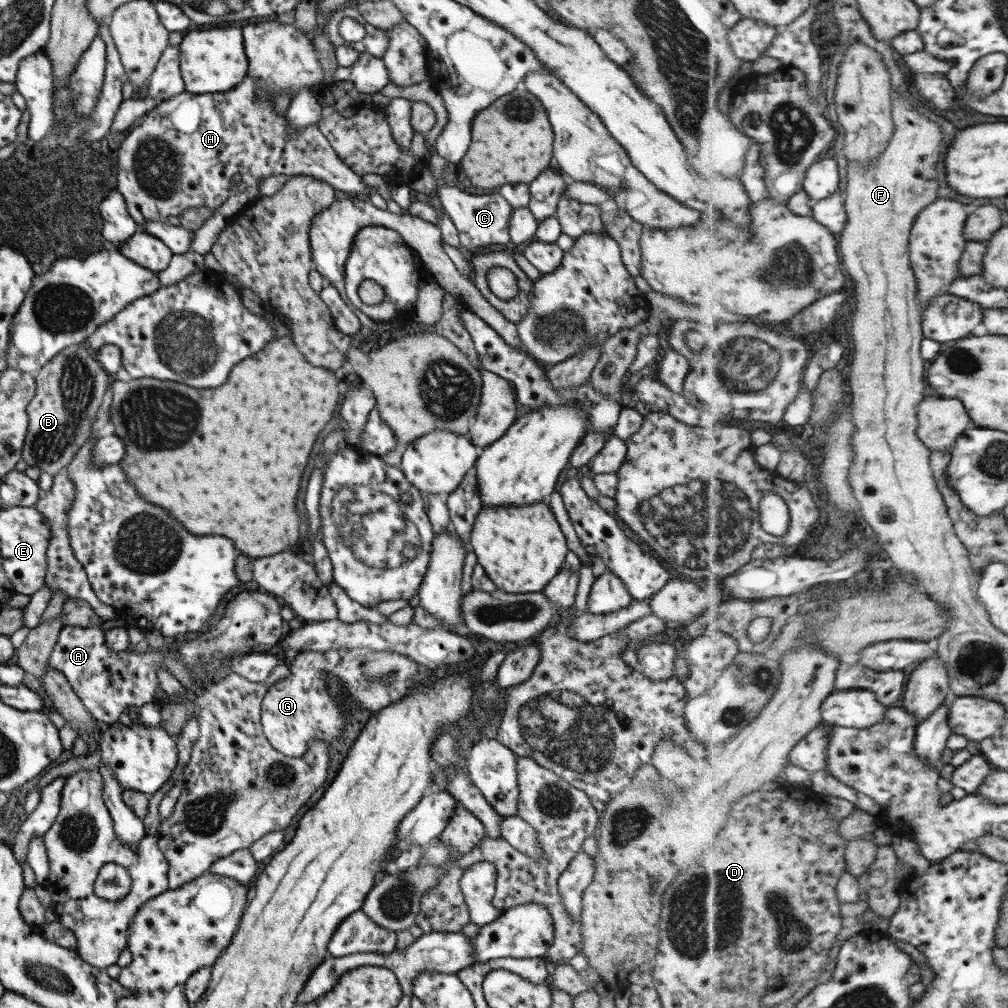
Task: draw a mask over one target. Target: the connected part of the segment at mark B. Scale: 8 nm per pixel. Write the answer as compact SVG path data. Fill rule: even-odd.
M86 342L71 343L33 375L35 390L26 406L28 424L21 456L27 466L35 466L51 478L89 440L103 392L111 382L93 355Z

